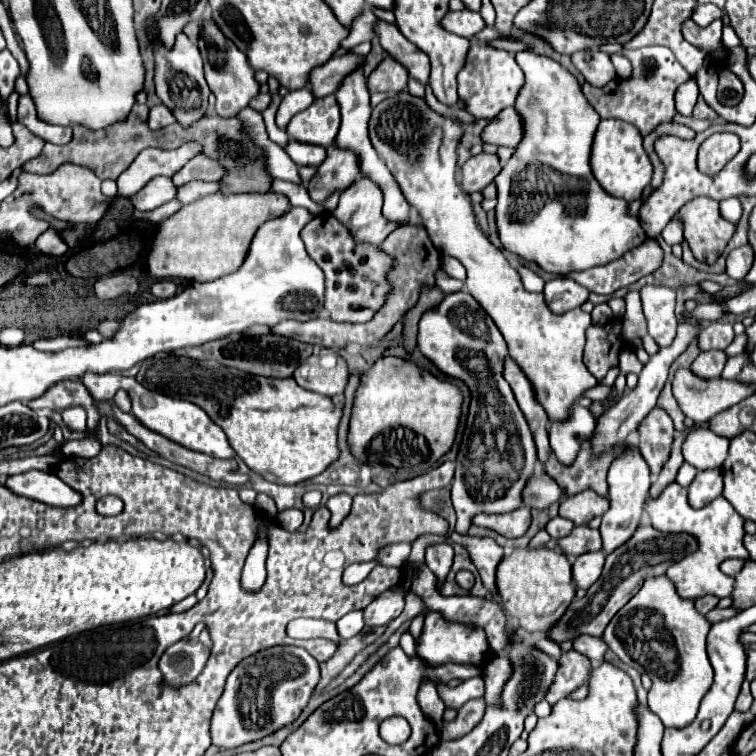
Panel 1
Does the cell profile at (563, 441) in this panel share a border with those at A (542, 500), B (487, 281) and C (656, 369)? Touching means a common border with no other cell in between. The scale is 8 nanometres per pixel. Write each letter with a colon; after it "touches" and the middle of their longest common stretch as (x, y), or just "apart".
A: apart
B: touches (566, 417)
C: touches (594, 429)

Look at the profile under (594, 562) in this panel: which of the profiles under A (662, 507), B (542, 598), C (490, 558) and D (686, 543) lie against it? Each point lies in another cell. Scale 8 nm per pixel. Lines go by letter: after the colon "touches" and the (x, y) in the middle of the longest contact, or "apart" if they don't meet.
A: apart
B: touches (572, 577)
C: apart
D: touches (600, 573)

